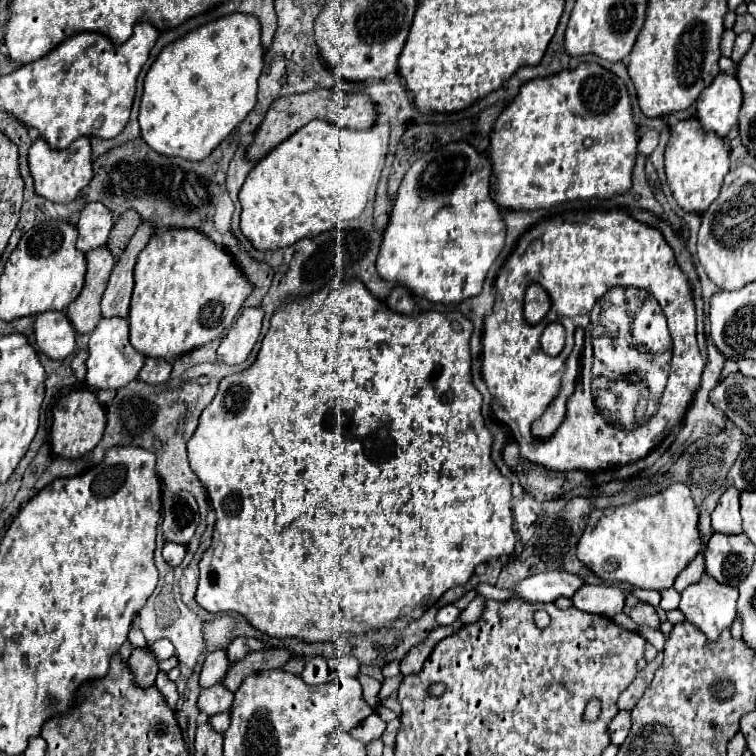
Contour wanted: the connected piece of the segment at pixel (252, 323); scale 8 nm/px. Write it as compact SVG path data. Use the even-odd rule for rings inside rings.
M245 308L229 332L223 336L217 356L225 364L241 364L253 350L263 322L263 308Z

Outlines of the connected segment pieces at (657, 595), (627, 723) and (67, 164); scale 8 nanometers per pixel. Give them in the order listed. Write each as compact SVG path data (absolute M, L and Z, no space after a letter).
M637 588L635 596L643 602L649 602L651 606L657 606L661 602L661 592L659 590L641 590L641 588Z
M620 710L619 714L609 722L609 738L615 746L619 746L631 730L631 712Z
M87 138L75 140L67 150L55 152L47 148L45 140L35 140L29 150L29 172L35 184L35 194L43 196L51 202L67 204L73 202L81 190L93 180L93 160L91 160L91 144Z

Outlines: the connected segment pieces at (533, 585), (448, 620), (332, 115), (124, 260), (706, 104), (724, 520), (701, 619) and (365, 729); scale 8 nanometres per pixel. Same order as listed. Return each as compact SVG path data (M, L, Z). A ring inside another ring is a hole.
M553 570L553 572L541 572L535 576L529 576L513 586L515 596L531 600L531 602L555 602L561 596L571 598L585 580L579 574L565 572L565 570Z
M449 604L449 606L443 606L439 612L437 612L437 624L441 624L441 626L449 626L449 624L453 624L457 618L459 618L459 614L461 614L461 610L457 608L457 606L453 606L453 604Z
M313 90L313 92L305 92L305 94L291 94L291 96L281 96L277 98L271 108L267 110L261 126L255 132L255 140L253 144L247 148L245 158L247 160L261 160L263 156L267 156L275 146L279 146L283 140L287 140L295 130L299 130L301 126L305 126L307 122L321 118L321 120L329 120L341 128L351 128L351 130L367 130L373 126L377 114L375 114L375 106L371 104L369 96L365 96L363 92L357 94L335 94L333 90Z
M141 224L137 228L135 236L131 238L129 246L121 254L117 266L111 272L109 284L107 284L103 300L101 300L101 316L103 318L113 318L113 316L125 318L127 316L129 300L133 294L133 266L137 262L139 252L147 246L151 234L153 234L153 226Z
M719 74L697 100L697 120L705 132L725 138L737 126L743 94L735 76Z
M727 488L719 498L713 514L713 530L721 534L739 534L741 516L739 516L739 490Z
M703 574L697 584L681 592L679 610L709 640L717 640L723 628L729 628L737 616L737 598L737 588L719 584L713 576Z
M373 712L371 716L367 716L367 720L363 720L361 724L357 724L351 730L351 736L367 744L367 742L380 739L385 732L385 726L387 724L381 720L381 716L377 712Z

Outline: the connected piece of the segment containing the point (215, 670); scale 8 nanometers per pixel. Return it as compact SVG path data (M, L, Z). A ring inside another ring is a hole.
M217 650L217 652L211 652L205 662L203 662L203 668L201 668L201 674L199 674L199 688L209 688L213 684L219 684L223 682L225 674L229 670L229 660L225 656L225 650Z

